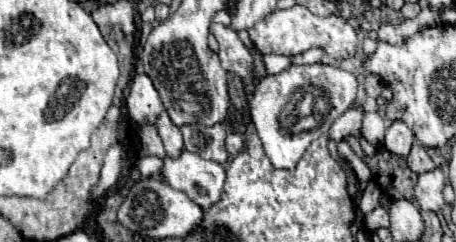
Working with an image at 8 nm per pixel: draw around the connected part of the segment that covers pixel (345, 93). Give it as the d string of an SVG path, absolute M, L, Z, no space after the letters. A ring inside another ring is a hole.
M294 64L282 70L282 74L270 74L262 78L256 86L254 98L250 100L250 110L252 122L272 166L292 170L302 158L308 144L318 136L326 134L330 124L354 104L356 90L356 76L330 64ZM306 116L312 116L316 120L316 128L302 126L302 120Z

